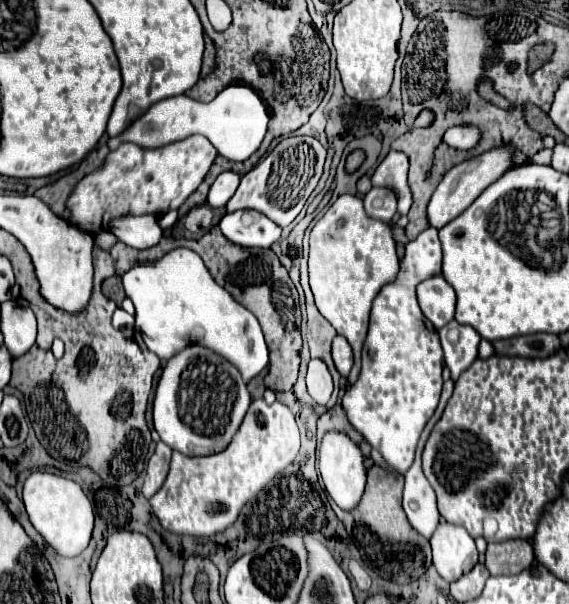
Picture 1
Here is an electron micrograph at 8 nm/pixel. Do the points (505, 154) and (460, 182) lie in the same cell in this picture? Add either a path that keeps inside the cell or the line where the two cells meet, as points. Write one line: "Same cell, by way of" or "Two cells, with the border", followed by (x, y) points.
Same cell, by way of (482, 169)

